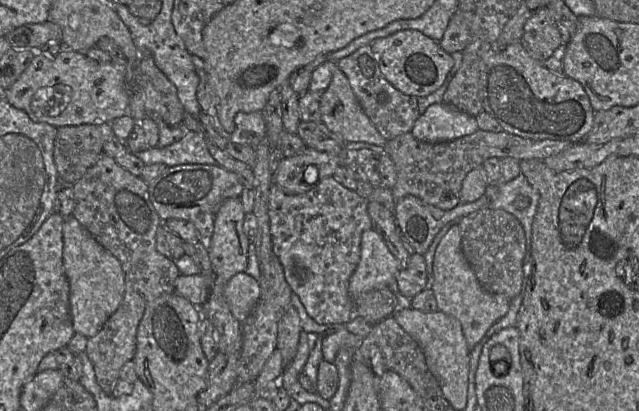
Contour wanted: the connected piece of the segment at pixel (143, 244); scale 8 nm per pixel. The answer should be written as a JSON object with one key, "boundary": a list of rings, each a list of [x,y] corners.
{"boundary":[[[102,154],[86,174],[72,185],[74,191],[74,209],[72,217],[89,232],[89,234],[121,263],[125,275],[125,292],[118,309],[108,318],[102,329],[88,338],[85,353],[93,364],[97,384],[107,395],[111,395],[119,378],[120,369],[134,358],[138,325],[149,302],[165,293],[174,292],[175,280],[180,274],[175,262],[156,249],[156,235],[162,223],[155,211],[148,193],[148,183],[141,177],[134,176],[121,167],[113,157]]]}

